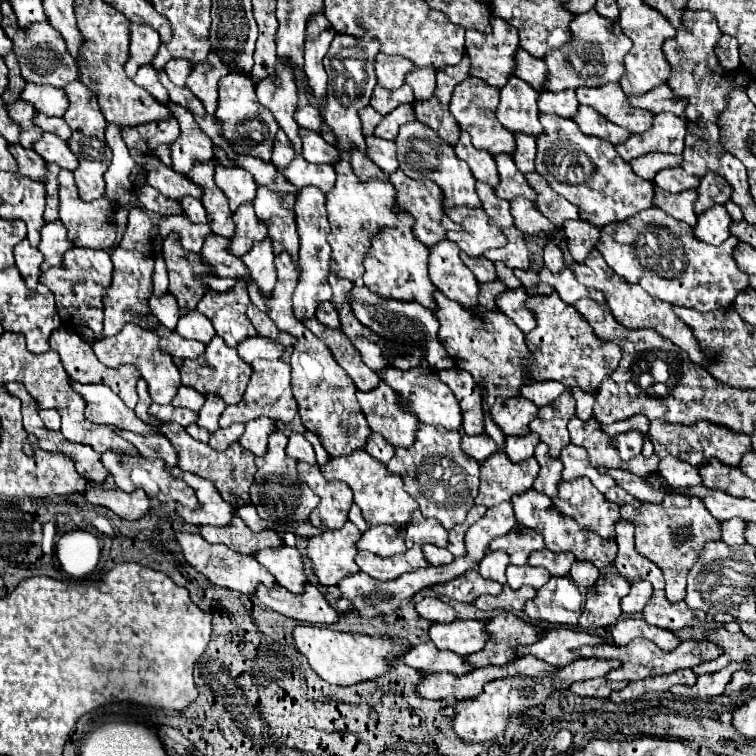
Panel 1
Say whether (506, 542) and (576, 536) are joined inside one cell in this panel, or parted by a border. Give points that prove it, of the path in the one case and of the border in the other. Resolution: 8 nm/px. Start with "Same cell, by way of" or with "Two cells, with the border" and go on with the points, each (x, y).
Two cells, with the border (517, 524), (533, 529), (536, 533), (539, 533), (539, 536), (543, 537), (545, 548)

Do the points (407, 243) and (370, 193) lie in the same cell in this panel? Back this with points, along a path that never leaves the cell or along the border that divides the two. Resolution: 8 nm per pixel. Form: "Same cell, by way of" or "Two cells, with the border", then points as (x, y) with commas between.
Two cells, with the border (366, 254), (370, 248), (371, 238), (381, 229), (381, 226), (395, 225), (397, 213), (394, 211), (394, 207), (397, 206)

